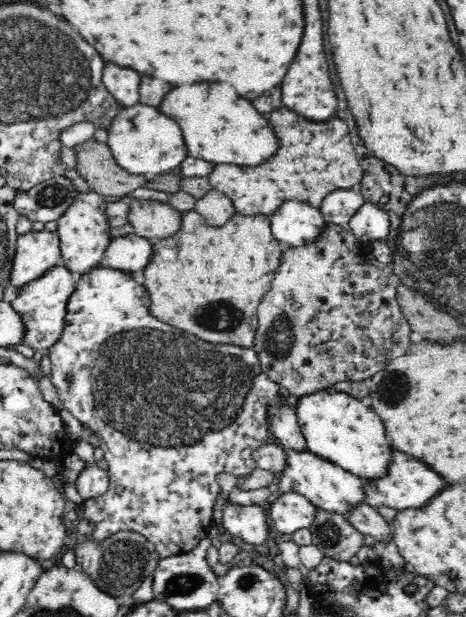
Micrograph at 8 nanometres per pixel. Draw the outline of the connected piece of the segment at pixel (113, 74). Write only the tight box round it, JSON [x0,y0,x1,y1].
[103,62,140,107]

